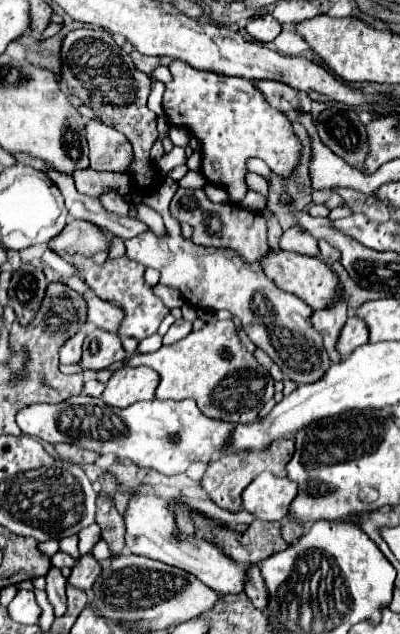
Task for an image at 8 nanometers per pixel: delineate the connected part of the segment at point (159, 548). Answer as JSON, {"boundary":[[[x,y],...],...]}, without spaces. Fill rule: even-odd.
{"boundary":[[[145,485],[145,487],[139,487],[135,493],[137,493],[137,497],[131,499],[127,513],[125,513],[125,525],[127,525],[125,551],[127,553],[143,555],[143,557],[157,559],[167,565],[185,569],[187,573],[193,573],[199,581],[203,581],[207,587],[215,589],[221,595],[243,591],[243,581],[245,581],[243,565],[231,561],[219,547],[209,543],[199,533],[195,533],[193,537],[185,537],[183,533],[179,533],[179,529],[175,527],[175,517],[167,511],[165,499],[159,497],[153,491],[153,487]]]}

